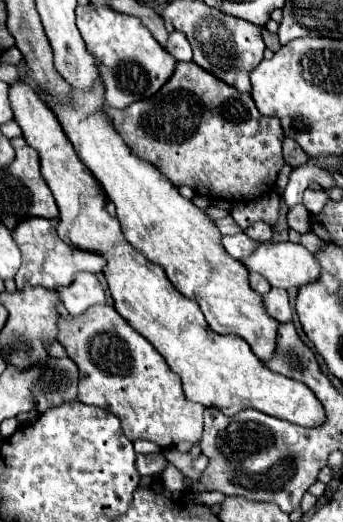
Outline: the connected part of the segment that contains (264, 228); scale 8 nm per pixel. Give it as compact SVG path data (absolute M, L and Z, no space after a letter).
M255 222L255 224L251 224L251 226L245 230L245 234L247 234L249 238L257 240L257 242L269 242L273 232L271 232L271 226L269 226L269 224L265 224L265 222Z

